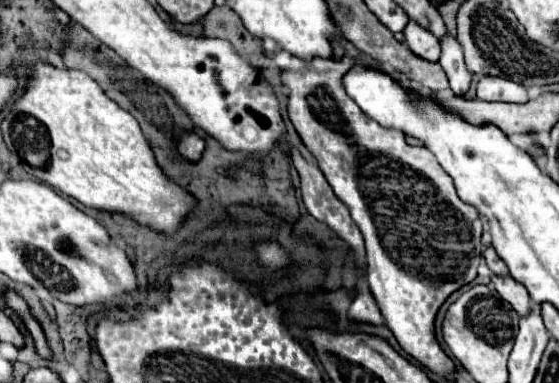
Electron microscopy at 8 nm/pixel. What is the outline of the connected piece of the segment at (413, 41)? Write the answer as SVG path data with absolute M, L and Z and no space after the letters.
M408 22L408 26L404 28L404 46L422 60L438 62L440 58L440 44L436 42L434 34L416 26L414 22Z

